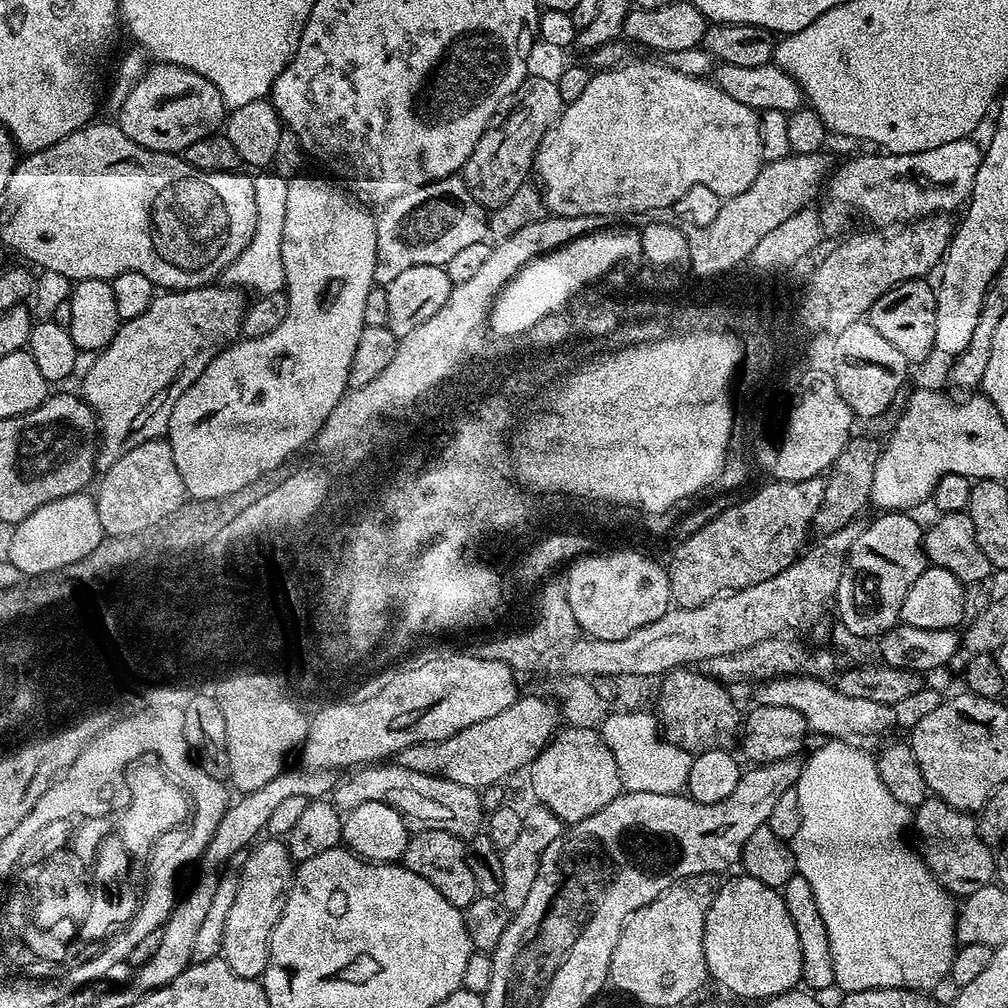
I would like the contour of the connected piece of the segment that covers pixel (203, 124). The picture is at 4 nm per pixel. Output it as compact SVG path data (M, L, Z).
M156 63L160 64L154 65L153 68L152 65L145 67L138 82L118 106L118 112L120 112L118 127L122 130L122 134L126 134L126 138L138 142L138 146L148 148L151 152L183 154L191 143L211 136L225 123L226 105L218 86L214 86L214 82L210 82L210 78L178 64Z

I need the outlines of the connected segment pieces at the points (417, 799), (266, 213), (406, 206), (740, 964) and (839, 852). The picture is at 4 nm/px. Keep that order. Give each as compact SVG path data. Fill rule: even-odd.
M395 762L361 766L349 771L345 776L348 777L345 780L343 777L330 793L331 803L335 804L342 814L358 810L358 806L363 806L365 802L386 802L409 821L417 820L420 826L437 828L461 838L477 835L486 820L486 809L477 789L458 786L458 782L450 782L441 776L418 774Z
M272 170L261 171L255 177L254 202L258 202L258 222L246 250L242 250L242 254L224 271L225 281L229 285L241 286L246 290L253 288L256 294L278 292L285 287L282 225L286 222L287 185L288 180Z
M460 174L430 180L417 188L407 188L392 200L387 200L375 217L375 283L380 286L387 286L402 274L402 270L410 270L410 266L415 264L447 266L458 250L479 244L489 235L486 209L476 201Z
M737 874L733 880L717 887L714 902L706 914L704 953L709 977L744 1000L763 1002L791 992L801 983L802 946L798 946L798 930L794 930L794 922L790 922L790 914L786 914L783 895L758 882L758 878Z
M828 740L812 757L803 763L800 776L796 779L795 790L798 794L798 806L802 810L802 826L798 826L798 834L790 842L796 859L796 870L799 876L810 882L810 890L814 890L814 902L818 902L818 914L822 914L822 922L826 924L826 934L830 940L830 954L834 958L835 987L847 994L858 990L874 990L875 988L908 988L911 990L932 990L936 983L947 977L952 959L957 950L956 914L958 904L953 897L933 876L930 870L920 861L920 854L911 843L904 841L904 827L910 824L910 810L898 802L886 790L877 769L877 761L868 756L862 748L846 746L841 740Z

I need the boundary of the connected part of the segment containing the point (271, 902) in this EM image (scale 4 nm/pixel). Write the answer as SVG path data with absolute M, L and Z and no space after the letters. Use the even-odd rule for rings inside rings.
M280 838L261 839L247 856L244 866L238 871L236 898L228 911L220 950L222 959L228 963L230 970L234 970L234 974L260 980L272 959L272 935L292 889L294 861L287 843Z

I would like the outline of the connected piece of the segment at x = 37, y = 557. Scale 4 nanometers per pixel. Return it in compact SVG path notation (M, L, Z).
M84 492L63 496L54 502L44 504L11 529L12 541L8 544L6 558L21 574L39 577L45 572L74 563L90 553L104 535L104 528L98 522L95 499Z

